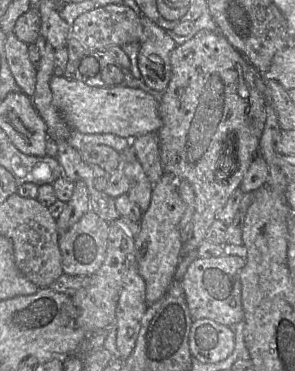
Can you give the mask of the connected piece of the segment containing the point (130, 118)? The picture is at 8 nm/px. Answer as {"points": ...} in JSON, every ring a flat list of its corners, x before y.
{"points":[[54,75,50,80,50,89,53,96,53,104,60,111,72,130,90,134,111,133,132,139,147,133,158,132,162,126,162,119,159,114,159,102,151,94,139,88,96,87,70,77]]}

